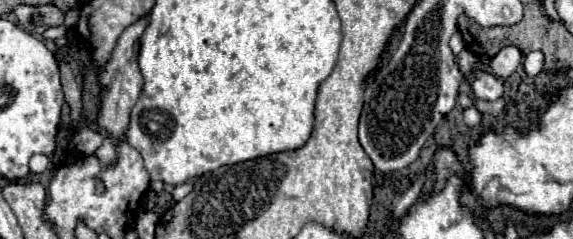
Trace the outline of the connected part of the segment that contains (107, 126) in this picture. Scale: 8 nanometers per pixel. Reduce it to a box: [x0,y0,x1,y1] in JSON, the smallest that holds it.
[94,16,148,166]

